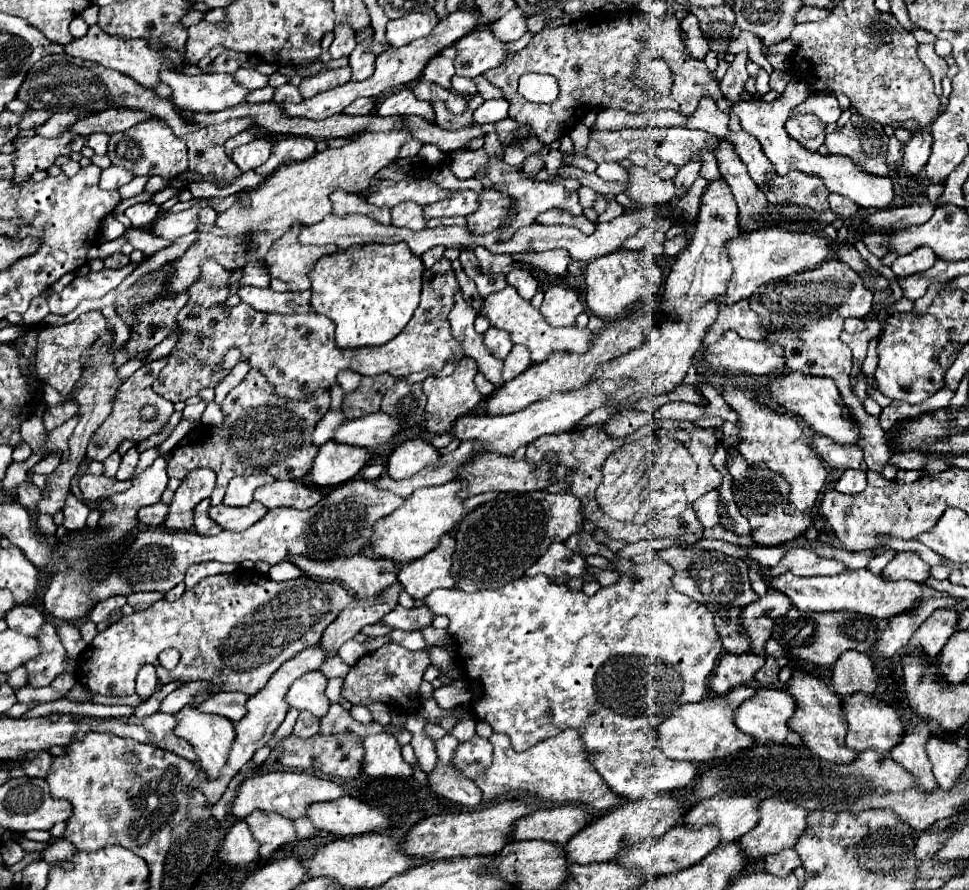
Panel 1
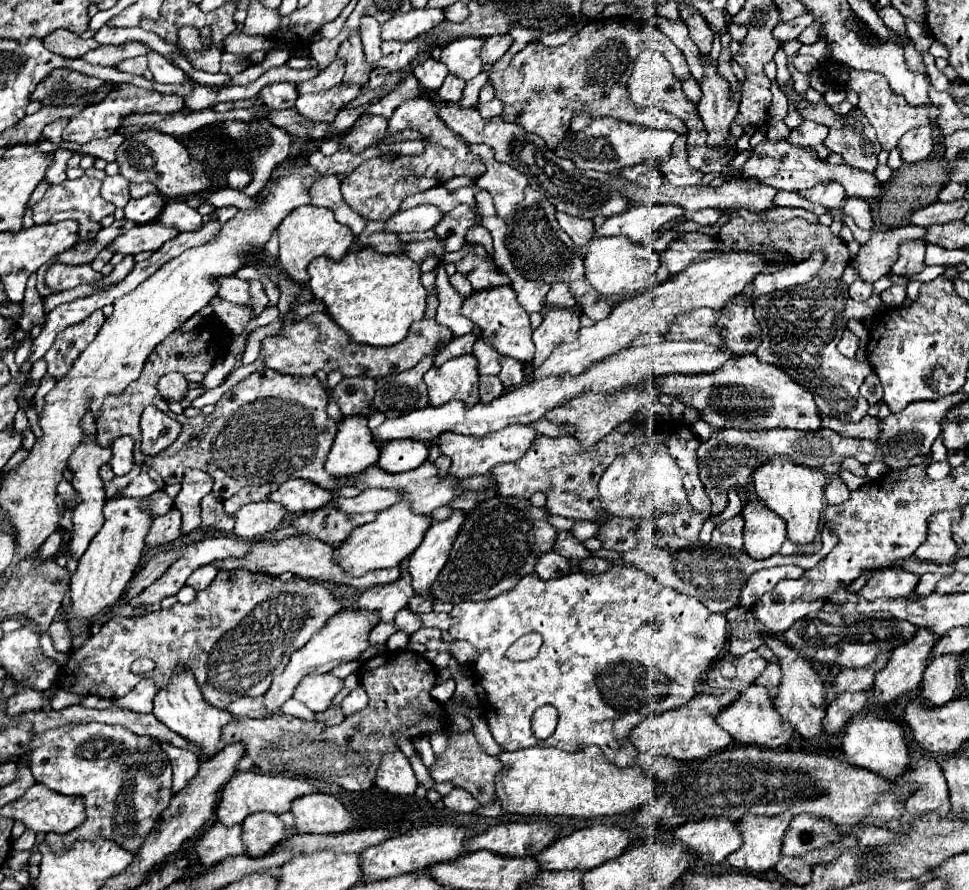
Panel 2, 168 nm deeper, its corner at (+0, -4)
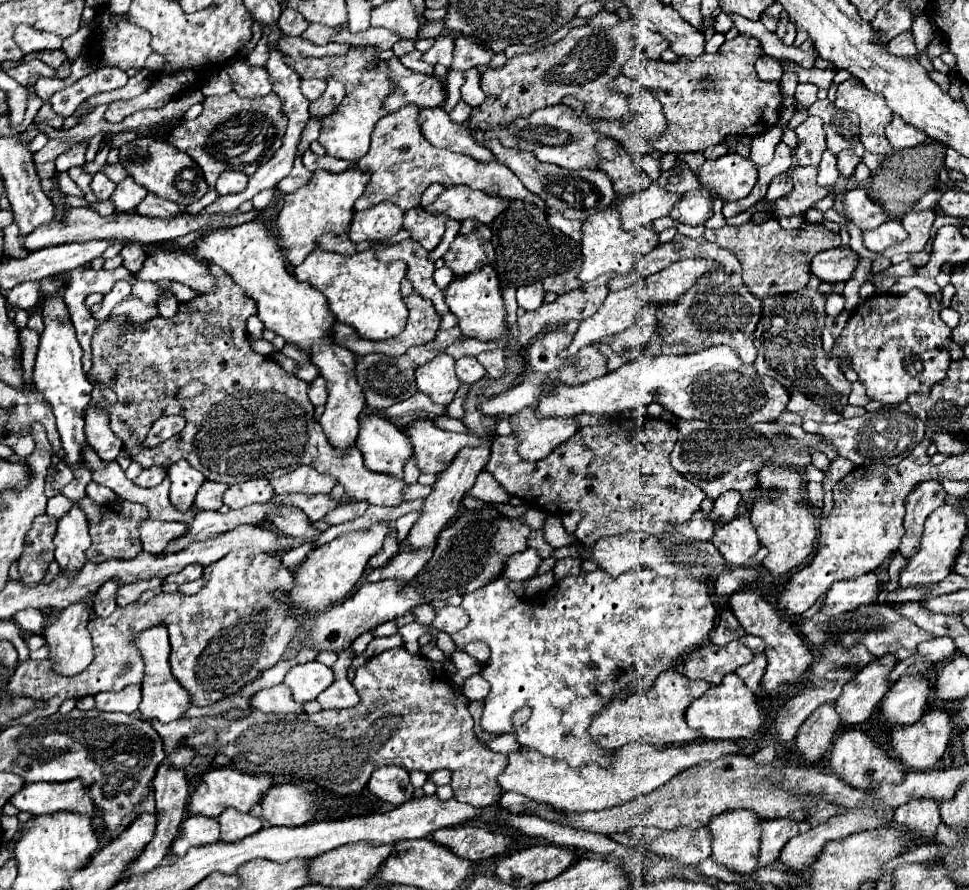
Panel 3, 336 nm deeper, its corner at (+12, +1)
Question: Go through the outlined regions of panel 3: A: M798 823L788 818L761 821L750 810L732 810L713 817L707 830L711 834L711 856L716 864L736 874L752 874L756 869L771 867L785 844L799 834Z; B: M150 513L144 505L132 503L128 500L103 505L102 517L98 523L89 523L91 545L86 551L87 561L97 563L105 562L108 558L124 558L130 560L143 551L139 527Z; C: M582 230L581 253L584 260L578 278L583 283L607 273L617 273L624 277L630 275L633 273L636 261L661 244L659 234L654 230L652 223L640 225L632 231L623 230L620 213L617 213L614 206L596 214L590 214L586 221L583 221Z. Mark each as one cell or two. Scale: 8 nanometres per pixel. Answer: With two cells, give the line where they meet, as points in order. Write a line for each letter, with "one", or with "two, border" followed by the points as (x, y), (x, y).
A: two, border (761, 821), (759, 845), (757, 868)
B: one
C: one

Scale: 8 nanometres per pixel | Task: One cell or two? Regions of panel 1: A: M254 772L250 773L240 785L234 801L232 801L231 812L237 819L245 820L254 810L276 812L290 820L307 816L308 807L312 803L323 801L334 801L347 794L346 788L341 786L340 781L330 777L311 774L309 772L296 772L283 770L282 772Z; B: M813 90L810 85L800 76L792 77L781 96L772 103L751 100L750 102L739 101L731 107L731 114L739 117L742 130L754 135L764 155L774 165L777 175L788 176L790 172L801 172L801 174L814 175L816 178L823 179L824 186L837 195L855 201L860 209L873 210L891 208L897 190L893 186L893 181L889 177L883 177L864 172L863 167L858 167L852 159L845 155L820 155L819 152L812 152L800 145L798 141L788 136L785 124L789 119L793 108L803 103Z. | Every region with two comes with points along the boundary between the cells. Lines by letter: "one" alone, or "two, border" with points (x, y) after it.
A: one
B: one

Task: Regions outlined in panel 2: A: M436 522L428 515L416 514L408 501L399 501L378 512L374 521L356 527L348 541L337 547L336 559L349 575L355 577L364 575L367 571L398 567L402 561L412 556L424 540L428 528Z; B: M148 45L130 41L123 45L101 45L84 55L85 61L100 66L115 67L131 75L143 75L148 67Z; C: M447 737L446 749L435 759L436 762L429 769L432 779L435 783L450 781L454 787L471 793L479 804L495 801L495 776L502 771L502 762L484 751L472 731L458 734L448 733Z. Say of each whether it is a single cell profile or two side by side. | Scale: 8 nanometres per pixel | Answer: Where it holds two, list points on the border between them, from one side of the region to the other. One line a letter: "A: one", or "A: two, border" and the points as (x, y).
A: one
B: two, border (146, 55), (140, 54), (124, 59), (115, 67)
C: one

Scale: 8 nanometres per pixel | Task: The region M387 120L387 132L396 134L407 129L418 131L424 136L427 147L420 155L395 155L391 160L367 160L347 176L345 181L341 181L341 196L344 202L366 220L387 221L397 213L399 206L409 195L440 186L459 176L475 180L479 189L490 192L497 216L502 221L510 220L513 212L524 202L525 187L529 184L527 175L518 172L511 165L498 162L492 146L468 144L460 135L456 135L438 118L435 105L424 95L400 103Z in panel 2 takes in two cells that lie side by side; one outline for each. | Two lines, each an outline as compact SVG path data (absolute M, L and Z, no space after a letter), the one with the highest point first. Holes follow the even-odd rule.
M424 95L400 103L388 120L387 132L391 134L412 129L425 138L425 150L420 155L395 155L391 160L370 159L362 162L345 181L341 181L341 196L344 202L366 220L387 221L399 210L399 206L409 195L431 189L448 182L452 178L465 176L476 180L483 175L485 165L472 151L471 144L438 118L435 105Z
M471 144L472 151L485 165L485 171L475 184L492 195L497 216L502 221L510 220L513 212L525 199L525 187L529 184L527 175L518 172L506 163L498 162L492 146Z

